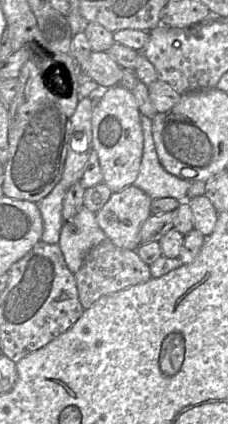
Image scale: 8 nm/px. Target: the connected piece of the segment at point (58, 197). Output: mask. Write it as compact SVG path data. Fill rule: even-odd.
M59 183L46 198L37 204L43 221L41 240L47 244L59 244L64 224L63 201L67 190L68 188L63 183Z

